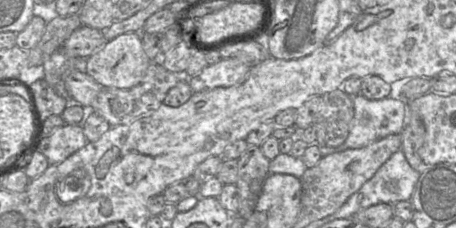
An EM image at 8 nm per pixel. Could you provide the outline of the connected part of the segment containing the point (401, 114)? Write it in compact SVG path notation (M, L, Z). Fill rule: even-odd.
M362 94L351 96L354 105L354 118L346 141L338 147L319 147L322 157L347 149L366 147L372 142L389 135L401 134L407 118L407 101L386 97L380 100L370 100Z

